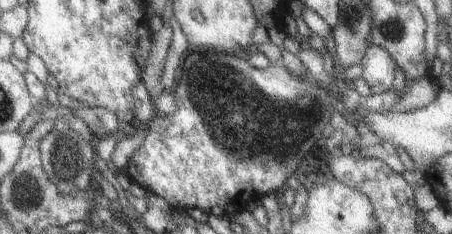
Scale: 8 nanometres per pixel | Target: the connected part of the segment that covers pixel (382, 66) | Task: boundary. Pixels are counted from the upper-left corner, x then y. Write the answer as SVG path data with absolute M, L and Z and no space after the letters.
M370 44L358 64L361 69L360 78L368 85L372 94L391 89L397 65L394 58L387 54L387 51Z

